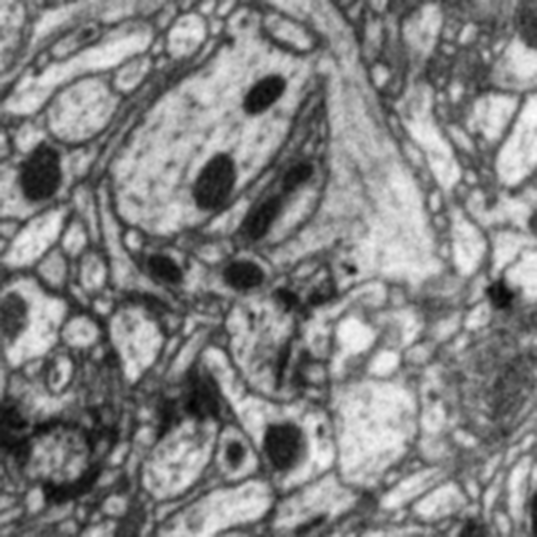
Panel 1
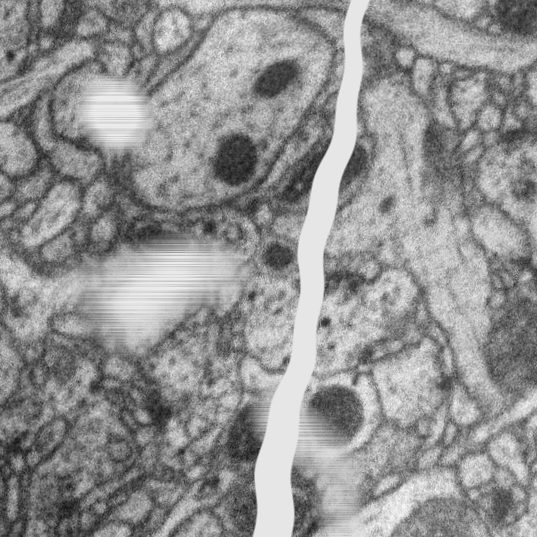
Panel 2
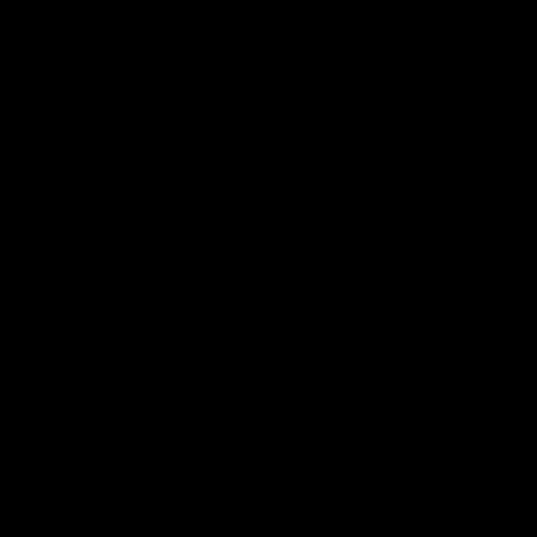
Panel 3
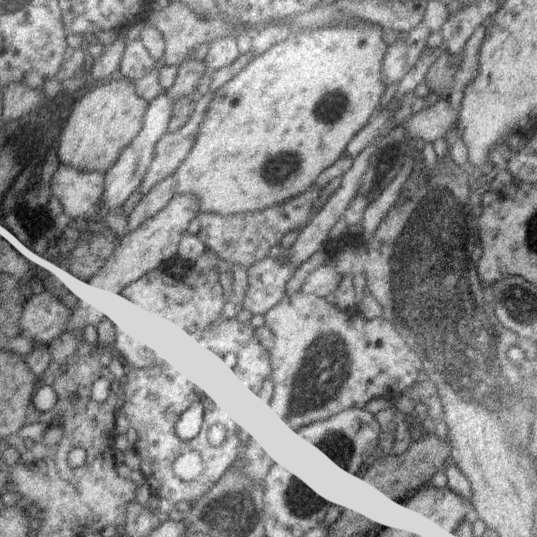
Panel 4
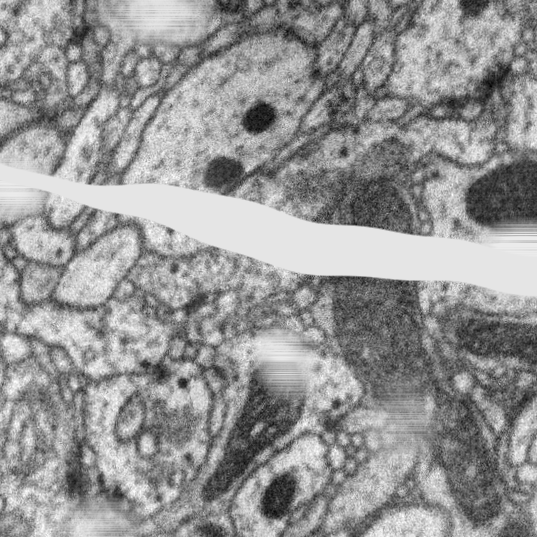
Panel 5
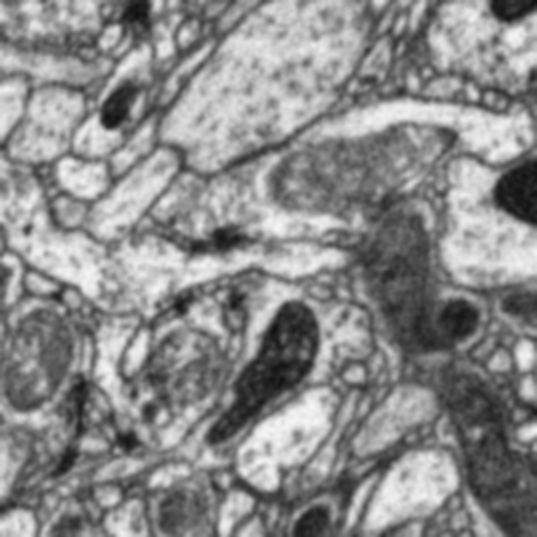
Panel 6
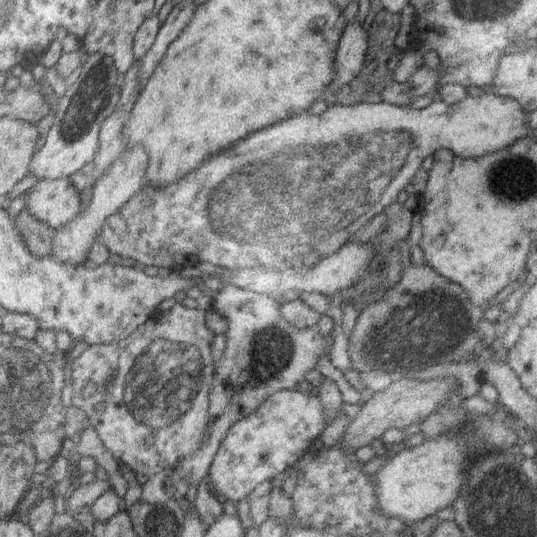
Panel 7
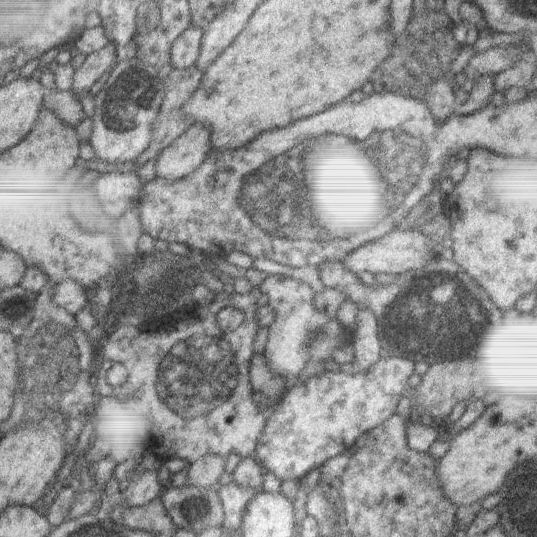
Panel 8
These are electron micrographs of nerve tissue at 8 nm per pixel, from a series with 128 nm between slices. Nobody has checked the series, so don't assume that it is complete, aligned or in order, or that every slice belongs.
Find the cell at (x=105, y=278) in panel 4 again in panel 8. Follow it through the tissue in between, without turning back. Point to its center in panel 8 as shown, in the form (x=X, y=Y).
(x=182, y=158)

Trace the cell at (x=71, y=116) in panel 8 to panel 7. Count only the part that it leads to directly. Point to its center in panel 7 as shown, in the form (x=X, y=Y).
(x=27, y=104)

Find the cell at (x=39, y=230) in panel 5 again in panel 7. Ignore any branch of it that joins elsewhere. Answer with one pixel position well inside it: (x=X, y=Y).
(x=56, y=203)

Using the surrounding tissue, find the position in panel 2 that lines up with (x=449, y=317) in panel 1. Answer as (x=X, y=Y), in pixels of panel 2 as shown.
(x=474, y=285)

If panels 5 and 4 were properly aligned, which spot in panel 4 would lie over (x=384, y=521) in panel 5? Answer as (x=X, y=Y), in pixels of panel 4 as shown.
(x=425, y=496)

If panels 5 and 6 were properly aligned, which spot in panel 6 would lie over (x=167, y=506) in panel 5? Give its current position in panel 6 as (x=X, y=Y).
(x=170, y=446)

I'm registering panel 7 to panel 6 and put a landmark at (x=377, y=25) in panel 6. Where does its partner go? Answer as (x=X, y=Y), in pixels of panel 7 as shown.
(x=335, y=40)

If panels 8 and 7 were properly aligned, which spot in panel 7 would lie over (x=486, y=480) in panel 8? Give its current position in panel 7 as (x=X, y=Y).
(x=452, y=490)

